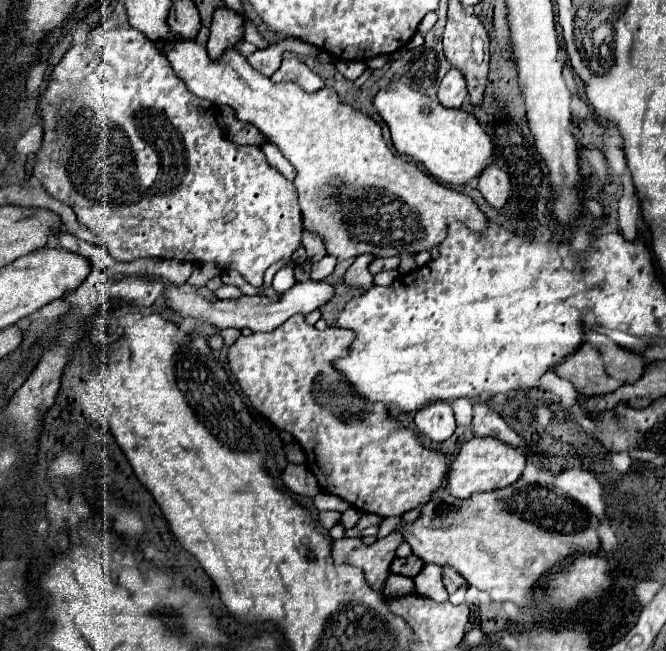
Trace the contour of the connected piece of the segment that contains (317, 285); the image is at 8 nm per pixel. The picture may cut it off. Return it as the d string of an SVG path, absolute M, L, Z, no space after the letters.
M296 282L290 290L286 290L278 298L268 298L268 296L240 296L236 300L220 300L216 298L214 292L208 288L192 288L188 284L182 286L168 286L164 298L166 302L182 316L202 316L210 320L216 328L250 328L250 330L260 330L260 332L270 332L272 328L278 328L282 322L286 322L294 314L310 314L312 310L320 308L324 302L332 298L334 288L326 282Z

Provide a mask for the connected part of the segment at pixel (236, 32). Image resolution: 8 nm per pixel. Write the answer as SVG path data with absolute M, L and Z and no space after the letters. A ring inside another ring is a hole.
M218 8L210 26L210 38L206 44L208 56L218 60L226 50L234 48L244 36L244 18L232 10Z

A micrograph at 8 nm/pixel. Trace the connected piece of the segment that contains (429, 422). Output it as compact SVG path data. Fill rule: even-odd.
M436 400L434 404L426 404L426 408L420 408L414 416L414 422L416 428L434 442L444 442L456 428L454 410L444 400Z

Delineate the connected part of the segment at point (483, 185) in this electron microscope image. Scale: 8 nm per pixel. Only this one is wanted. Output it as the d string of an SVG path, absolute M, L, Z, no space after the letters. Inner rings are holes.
M488 164L484 168L484 172L478 176L478 190L482 192L482 196L488 200L490 206L494 208L502 208L512 190L511 174L509 168L500 168L498 164Z

